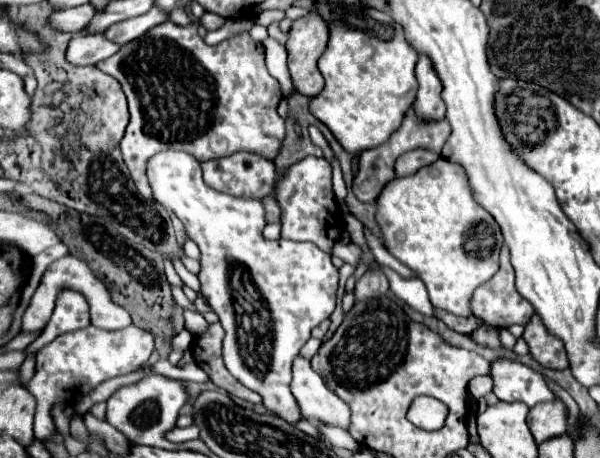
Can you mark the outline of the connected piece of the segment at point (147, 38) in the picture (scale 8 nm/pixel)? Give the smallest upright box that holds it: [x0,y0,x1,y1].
[96,21,286,201]

